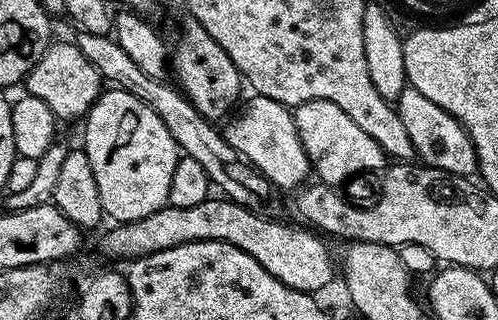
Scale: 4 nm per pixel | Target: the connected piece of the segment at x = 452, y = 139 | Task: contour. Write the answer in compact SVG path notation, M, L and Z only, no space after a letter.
M409 86L401 90L397 101L397 111L401 123L405 125L405 130L413 141L416 157L428 168L436 168L449 173L450 176L468 178L478 173L477 150L469 134L461 126L461 122L457 122L457 118L453 118L449 110L441 110L441 106L437 106L437 102L433 102L430 98L425 98L421 90Z

